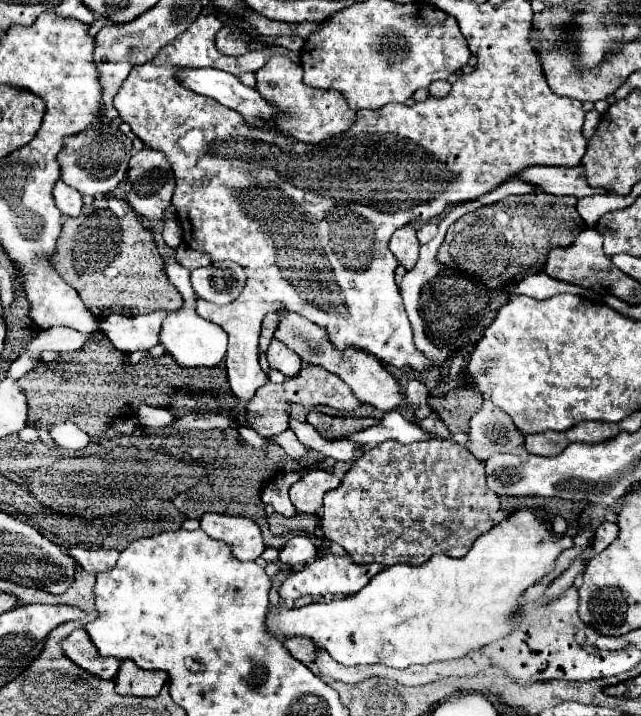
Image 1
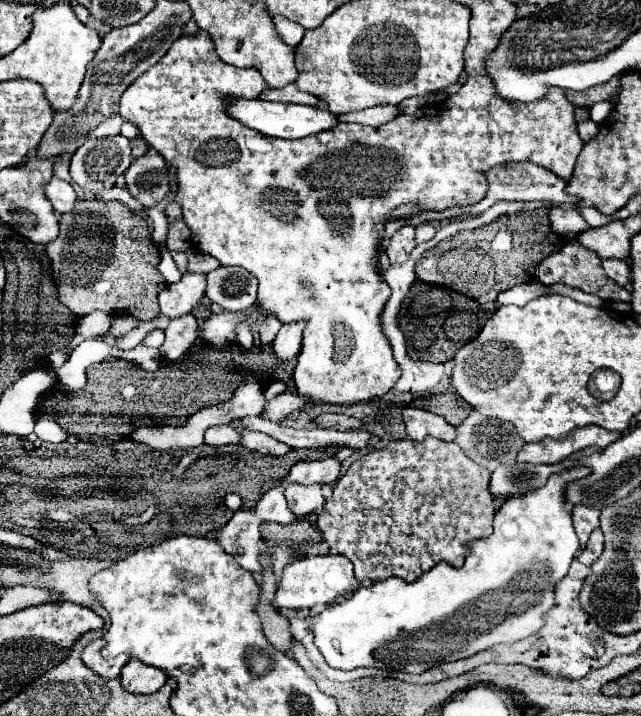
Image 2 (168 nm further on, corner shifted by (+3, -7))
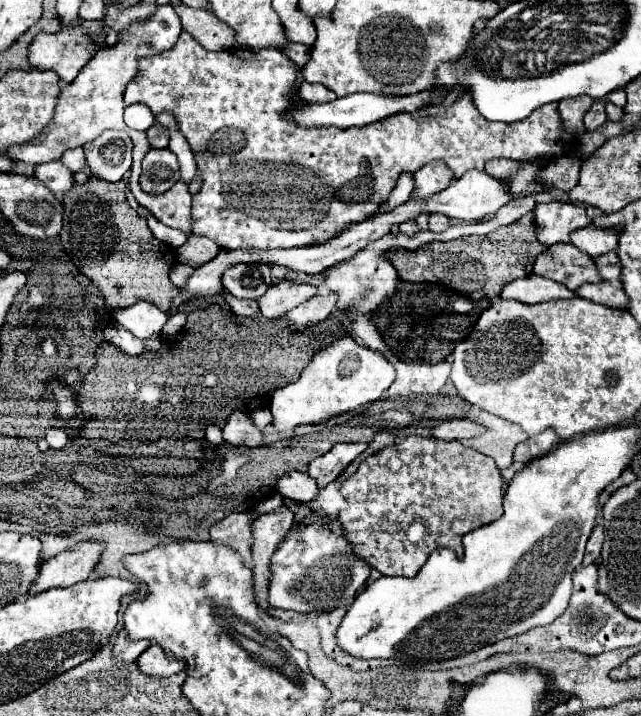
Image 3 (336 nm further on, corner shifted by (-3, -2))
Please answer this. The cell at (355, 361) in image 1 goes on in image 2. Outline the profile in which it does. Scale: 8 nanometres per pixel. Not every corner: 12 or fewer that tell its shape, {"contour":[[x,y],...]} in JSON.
{"contour":[[403,407],[413,441],[455,439],[455,427],[431,411]]}

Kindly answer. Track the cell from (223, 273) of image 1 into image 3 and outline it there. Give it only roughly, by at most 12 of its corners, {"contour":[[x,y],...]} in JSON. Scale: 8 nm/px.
{"contour":[[267,264],[225,270],[235,298],[261,298],[271,286]]}

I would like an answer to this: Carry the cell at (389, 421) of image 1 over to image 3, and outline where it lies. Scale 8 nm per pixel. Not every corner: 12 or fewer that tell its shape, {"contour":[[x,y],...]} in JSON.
{"contour":[[267,408],[251,412],[251,422],[257,428],[271,424],[271,412]]}

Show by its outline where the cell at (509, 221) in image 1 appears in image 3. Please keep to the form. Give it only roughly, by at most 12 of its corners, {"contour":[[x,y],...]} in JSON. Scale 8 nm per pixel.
{"contour":[[533,214],[495,230],[395,248],[405,282],[497,298],[547,250]]}

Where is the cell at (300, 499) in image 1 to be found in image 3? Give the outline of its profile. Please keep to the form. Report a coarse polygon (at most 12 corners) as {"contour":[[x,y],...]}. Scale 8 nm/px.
{"contour":[[289,472],[277,492],[297,504],[319,494],[309,474]]}

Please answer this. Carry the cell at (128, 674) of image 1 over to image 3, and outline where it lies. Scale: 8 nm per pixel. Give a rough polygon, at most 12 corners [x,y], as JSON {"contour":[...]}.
{"contour":[[151,644],[137,658],[141,672],[171,676],[185,668]]}

